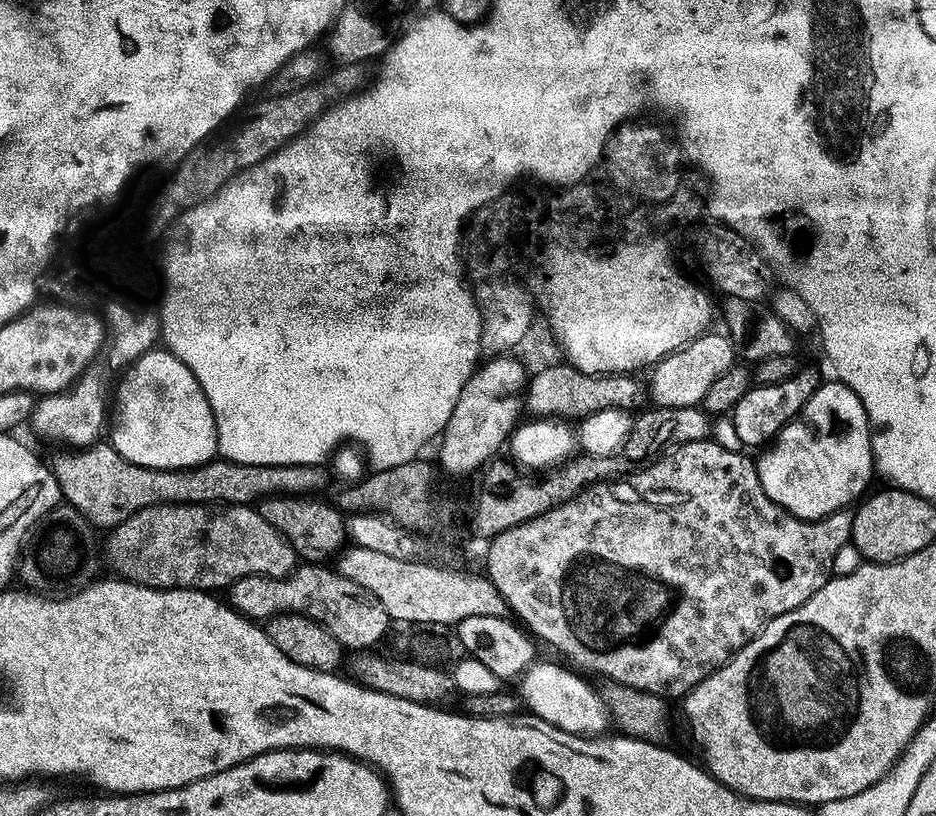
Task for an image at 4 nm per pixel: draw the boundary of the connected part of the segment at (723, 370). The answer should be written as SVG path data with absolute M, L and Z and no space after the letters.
M705 334L693 340L692 343L680 352L676 352L672 356L667 356L661 360L659 364L651 369L652 388L650 384L650 396L657 401L655 402L662 408L700 408L703 405L706 394L710 394L710 386L714 386L714 382L718 382L718 378L722 378L726 373L731 372L738 364L738 353L736 347L732 345L731 339L727 335L712 336L713 334Z

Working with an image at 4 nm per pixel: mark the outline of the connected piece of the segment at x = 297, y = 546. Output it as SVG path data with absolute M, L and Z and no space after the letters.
M277 495L261 499L256 506L261 518L285 537L299 559L310 564L323 563L322 560L332 555L335 557L343 549L343 542L346 542L344 524L338 520L340 514L336 506L329 501L326 503L318 500Z

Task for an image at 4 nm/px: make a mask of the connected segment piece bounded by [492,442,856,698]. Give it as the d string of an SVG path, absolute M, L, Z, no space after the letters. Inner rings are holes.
M705 442L702 444L681 444L675 450L669 451L663 458L649 463L643 470L637 471L631 478L613 479L611 482L599 483L591 488L585 489L580 495L566 502L558 509L552 509L544 516L536 517L536 524L540 524L540 544L532 548L532 568L540 572L540 580L528 580L528 548L524 548L524 556L496 556L496 580L495 586L508 604L508 611L515 619L539 643L549 644L556 652L561 652L569 665L577 669L585 668L593 677L603 678L605 681L612 681L612 672L604 675L604 668L596 664L596 660L612 660L612 656L620 656L620 652L632 652L632 648L648 648L648 644L654 644L650 648L650 668L646 670L650 676L648 678L636 678L632 676L632 688L638 686L638 692L647 692L650 696L669 698L677 696L683 698L692 692L707 676L712 676L720 671L729 660L735 657L737 652L741 652L756 635L767 626L770 620L777 620L780 616L790 614L818 590L822 590L833 579L832 567L834 558L838 558L838 550L842 550L852 541L852 527L855 522L855 511L845 510L836 512L833 516L828 516L824 520L800 520L793 516L791 512L785 512L780 505L775 504L766 494L766 490L760 481L760 470L757 461L751 460L751 455L744 452L731 452L722 447L717 447L715 443ZM632 587L636 592L619 592L619 588Z

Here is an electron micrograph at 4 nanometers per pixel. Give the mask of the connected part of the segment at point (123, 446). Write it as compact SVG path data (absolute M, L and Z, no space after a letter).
M167 350L148 352L121 380L112 406L110 442L123 459L138 467L170 471L201 468L217 459L219 440L213 408L201 383L177 356Z

